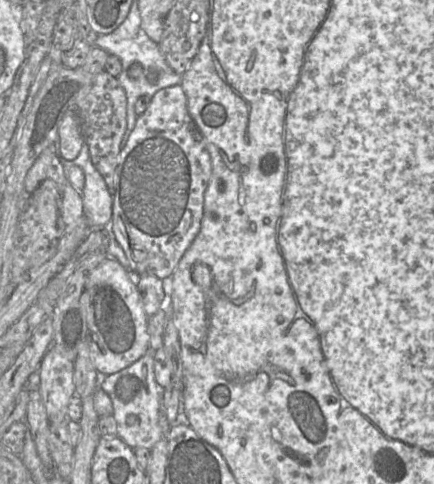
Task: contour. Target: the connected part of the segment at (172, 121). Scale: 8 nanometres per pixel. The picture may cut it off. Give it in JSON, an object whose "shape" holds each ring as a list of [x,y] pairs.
{"shape":[[[181,85],[156,92],[118,156],[115,170],[115,192],[109,225],[122,247],[131,271],[154,275],[160,279],[174,277],[187,251],[197,238],[205,211],[206,193],[212,177],[212,158],[205,140],[187,109],[187,98]]]}

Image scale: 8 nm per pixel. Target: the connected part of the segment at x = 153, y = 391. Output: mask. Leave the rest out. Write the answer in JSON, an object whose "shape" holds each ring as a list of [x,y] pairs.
{"shape":[[[152,348],[132,365],[121,371],[107,375],[101,389],[110,397],[113,405],[113,417],[117,422],[117,435],[131,448],[151,449],[163,438],[159,426],[162,389],[157,384],[154,374],[154,352]]]}

